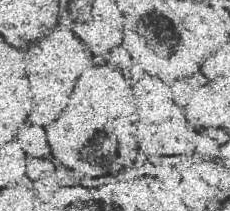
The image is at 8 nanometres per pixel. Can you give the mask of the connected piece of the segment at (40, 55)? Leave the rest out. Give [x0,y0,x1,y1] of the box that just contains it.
[25,32,87,128]

